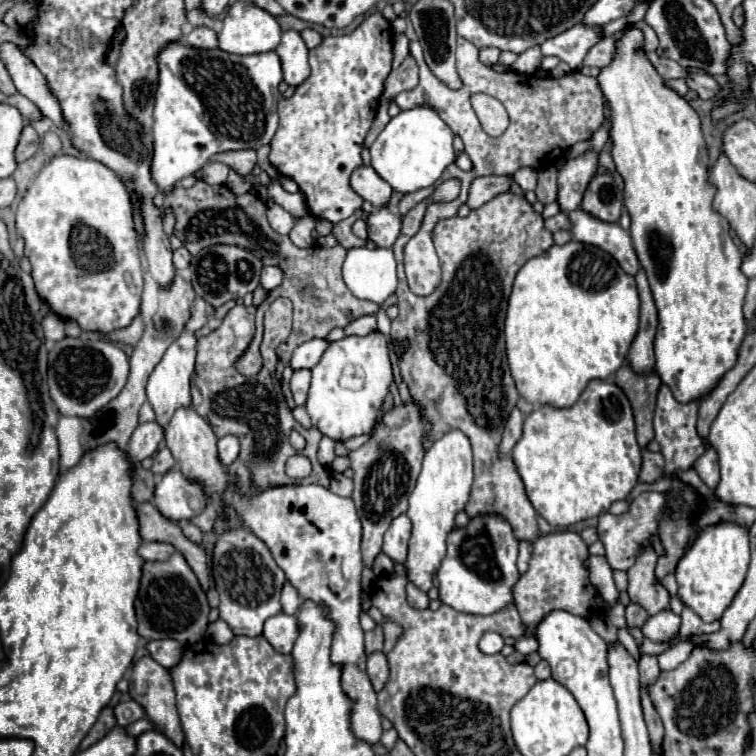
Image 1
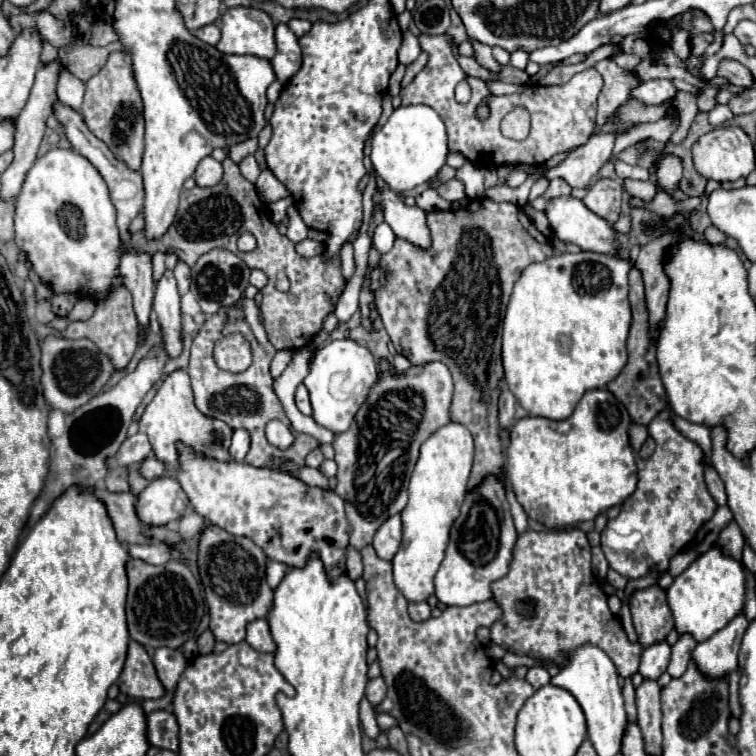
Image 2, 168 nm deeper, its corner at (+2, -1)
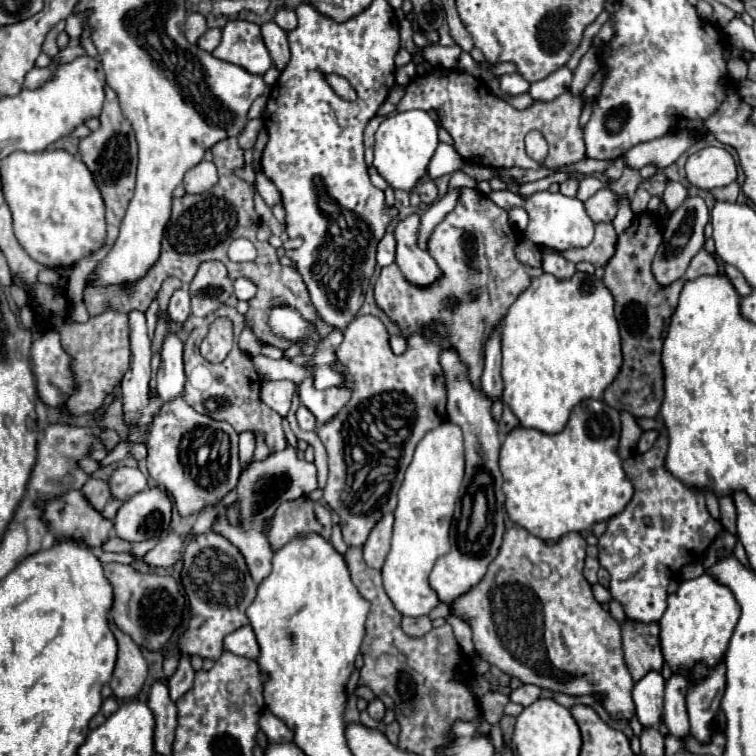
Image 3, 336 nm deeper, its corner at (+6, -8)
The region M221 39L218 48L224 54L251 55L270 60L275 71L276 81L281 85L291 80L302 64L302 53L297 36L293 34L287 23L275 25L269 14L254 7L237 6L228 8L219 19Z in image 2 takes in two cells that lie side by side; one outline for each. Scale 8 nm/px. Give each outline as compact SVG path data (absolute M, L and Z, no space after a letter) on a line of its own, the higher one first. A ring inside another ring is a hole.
M244 6L228 8L225 13L221 14L219 27L221 39L219 39L216 48L224 54L251 55L265 58L265 60L271 60L275 57L275 24L269 14L263 10Z
M287 23L275 25L275 57L270 60L276 81L281 85L291 80L302 64L302 53L297 36Z

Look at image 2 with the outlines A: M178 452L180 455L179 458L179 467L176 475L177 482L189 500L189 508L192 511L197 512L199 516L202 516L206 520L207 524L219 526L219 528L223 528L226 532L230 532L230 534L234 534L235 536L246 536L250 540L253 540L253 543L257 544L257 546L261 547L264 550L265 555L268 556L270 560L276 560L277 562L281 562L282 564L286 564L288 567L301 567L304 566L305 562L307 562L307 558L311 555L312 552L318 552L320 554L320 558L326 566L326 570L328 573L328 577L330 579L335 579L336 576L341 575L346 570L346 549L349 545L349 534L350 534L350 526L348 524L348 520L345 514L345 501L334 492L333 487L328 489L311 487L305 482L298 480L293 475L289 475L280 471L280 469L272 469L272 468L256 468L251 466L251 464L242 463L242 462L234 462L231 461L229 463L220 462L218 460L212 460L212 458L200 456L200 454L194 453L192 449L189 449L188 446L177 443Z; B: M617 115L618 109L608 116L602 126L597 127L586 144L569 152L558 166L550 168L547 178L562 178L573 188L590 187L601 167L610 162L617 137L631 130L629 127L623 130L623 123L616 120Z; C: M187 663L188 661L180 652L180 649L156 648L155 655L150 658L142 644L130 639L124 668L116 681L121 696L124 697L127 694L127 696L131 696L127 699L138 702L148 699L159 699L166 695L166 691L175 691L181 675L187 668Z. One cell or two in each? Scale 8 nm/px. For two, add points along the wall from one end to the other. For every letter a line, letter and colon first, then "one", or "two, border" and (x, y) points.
A: one
B: one
C: two, border (152, 658), (156, 676), (165, 691)

